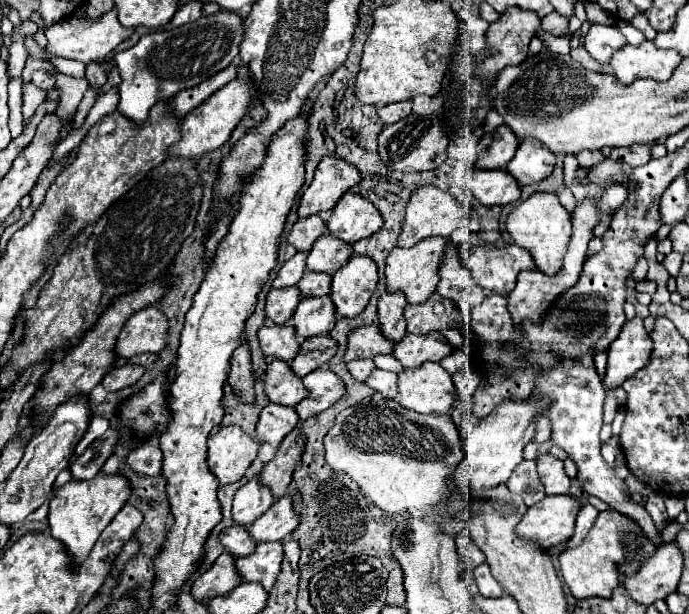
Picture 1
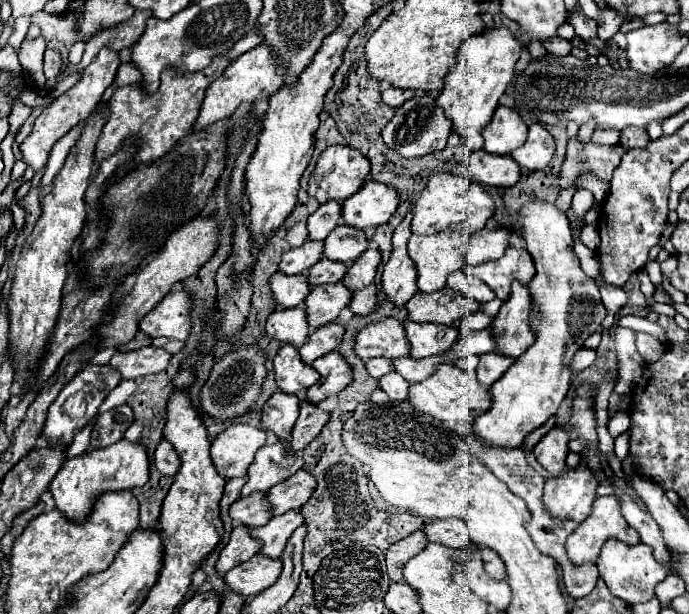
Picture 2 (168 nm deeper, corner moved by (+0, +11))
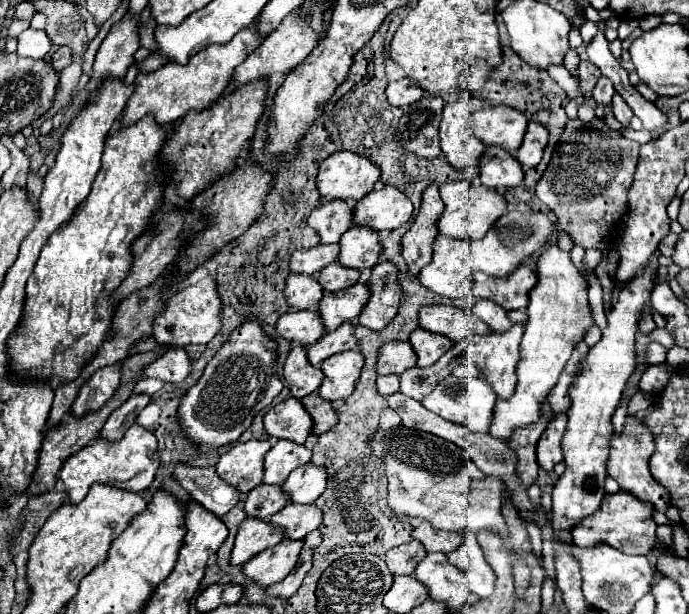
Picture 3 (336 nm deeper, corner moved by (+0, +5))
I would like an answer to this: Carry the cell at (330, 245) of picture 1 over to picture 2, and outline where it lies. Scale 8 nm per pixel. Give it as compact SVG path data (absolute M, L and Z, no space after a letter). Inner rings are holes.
M336 226L324 240L324 258L350 264L368 248L368 240L362 230L352 226Z

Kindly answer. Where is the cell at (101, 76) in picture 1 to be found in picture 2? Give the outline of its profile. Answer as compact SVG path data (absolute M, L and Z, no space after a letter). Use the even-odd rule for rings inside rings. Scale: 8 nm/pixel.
M102 48L98 52L98 56L92 60L92 64L84 68L80 82L76 86L72 86L68 92L64 92L62 96L58 96L50 106L46 106L42 110L42 114L34 122L32 134L20 144L22 160L26 162L26 166L30 166L34 172L40 172L46 166L46 160L48 160L48 154L50 154L54 142L58 142L72 126L76 126L78 122L82 122L84 118L90 116L90 112L96 106L96 102L100 100L102 92L112 84L118 66L120 66L118 52L114 52L110 48Z

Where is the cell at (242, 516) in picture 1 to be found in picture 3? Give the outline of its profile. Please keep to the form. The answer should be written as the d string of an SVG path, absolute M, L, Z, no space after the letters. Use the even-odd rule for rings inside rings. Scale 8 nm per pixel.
M278 440L278 444L266 452L264 484L282 484L294 468L308 464L310 456L312 452L306 446L290 440Z

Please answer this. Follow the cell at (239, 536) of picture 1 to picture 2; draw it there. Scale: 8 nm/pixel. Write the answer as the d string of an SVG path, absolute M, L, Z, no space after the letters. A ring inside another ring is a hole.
M254 492L246 498L236 500L230 506L230 518L234 524L242 524L246 528L258 528L270 520L270 506L264 500L264 494Z

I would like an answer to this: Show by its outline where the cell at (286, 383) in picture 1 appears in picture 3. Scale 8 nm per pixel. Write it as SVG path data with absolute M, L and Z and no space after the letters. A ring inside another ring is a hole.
M294 346L288 354L286 366L284 366L284 378L290 384L290 392L294 398L304 398L306 394L320 388L324 374L320 368L312 366L306 356L306 348Z

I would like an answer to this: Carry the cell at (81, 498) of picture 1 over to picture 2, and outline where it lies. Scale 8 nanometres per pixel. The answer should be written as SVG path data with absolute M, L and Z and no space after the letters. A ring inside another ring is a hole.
M120 440L108 448L98 448L90 454L80 454L72 460L66 460L50 484L50 494L56 502L56 510L60 510L66 516L66 520L84 522L90 516L98 496L102 496L104 492L132 490L136 486L144 486L146 482L148 482L146 448L142 444Z

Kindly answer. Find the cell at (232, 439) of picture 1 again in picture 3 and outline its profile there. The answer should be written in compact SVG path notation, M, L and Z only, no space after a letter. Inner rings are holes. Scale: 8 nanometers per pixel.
M268 440L240 442L230 452L220 456L216 472L230 486L248 494L264 478L264 454L268 450L270 450Z

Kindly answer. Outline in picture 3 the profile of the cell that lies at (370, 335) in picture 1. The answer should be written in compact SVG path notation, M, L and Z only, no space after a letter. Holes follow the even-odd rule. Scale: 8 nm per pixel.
M388 342L380 348L378 356L378 374L388 376L410 370L416 366L416 354L408 342Z

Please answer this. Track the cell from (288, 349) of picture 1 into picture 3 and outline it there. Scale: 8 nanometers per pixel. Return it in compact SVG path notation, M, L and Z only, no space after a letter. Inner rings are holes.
M302 310L302 312L286 312L278 320L278 334L290 340L292 344L310 346L322 338L324 326L322 318L318 318L316 310Z

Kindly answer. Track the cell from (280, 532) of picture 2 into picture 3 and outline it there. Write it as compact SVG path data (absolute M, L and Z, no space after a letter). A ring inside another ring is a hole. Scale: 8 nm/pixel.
M290 502L280 512L276 512L270 522L284 526L286 538L304 538L308 532L316 530L322 524L322 510L318 510L314 504L298 506Z

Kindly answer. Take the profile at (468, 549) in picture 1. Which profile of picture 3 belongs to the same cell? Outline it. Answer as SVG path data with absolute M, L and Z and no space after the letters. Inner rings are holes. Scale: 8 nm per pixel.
M422 522L418 528L412 530L412 538L420 540L428 552L444 552L458 548L462 544L460 532L446 532L446 530L434 530L430 522Z

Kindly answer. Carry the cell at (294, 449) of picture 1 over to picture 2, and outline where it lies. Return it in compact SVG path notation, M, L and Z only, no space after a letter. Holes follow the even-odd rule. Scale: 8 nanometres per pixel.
M302 400L300 402L300 416L298 416L298 420L294 424L290 440L286 442L288 452L300 454L300 450L304 450L310 444L310 440L314 440L314 436L318 432L322 432L328 418L330 418L328 412L322 412L318 406Z

